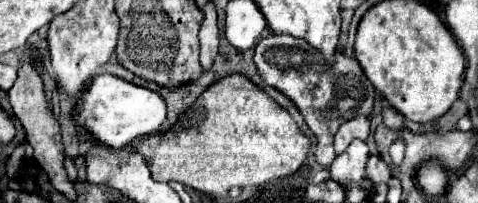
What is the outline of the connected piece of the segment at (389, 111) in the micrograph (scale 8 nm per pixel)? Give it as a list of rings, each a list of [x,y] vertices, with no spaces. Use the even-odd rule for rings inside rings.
[[[385,107],[383,109],[383,123],[389,129],[395,129],[395,131],[401,131],[403,129],[403,117],[393,107]]]

